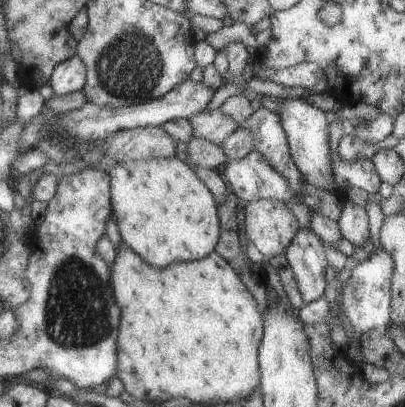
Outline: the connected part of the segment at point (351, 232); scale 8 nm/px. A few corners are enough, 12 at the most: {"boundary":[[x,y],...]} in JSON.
{"boundary":[[345,202],[337,225],[355,247],[370,238],[365,206]]}

